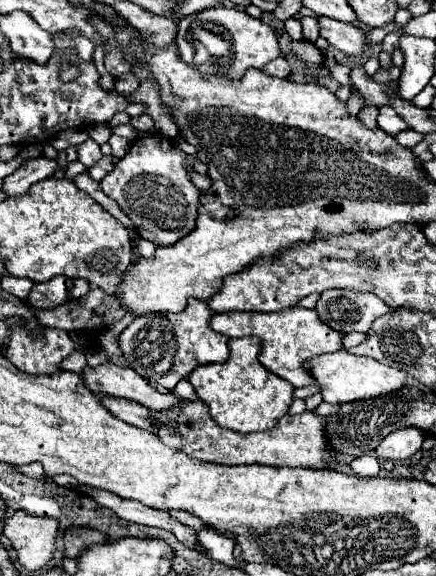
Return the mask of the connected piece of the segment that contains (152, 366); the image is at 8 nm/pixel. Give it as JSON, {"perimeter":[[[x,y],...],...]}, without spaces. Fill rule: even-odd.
{"perimeter":[[[189,299],[187,309],[177,315],[149,313],[137,317],[119,335],[119,349],[133,371],[137,371],[143,379],[159,387],[167,387],[167,391],[171,391],[181,379],[187,379],[195,367],[209,363],[223,363],[227,359],[229,339],[209,329],[211,315],[213,311],[205,301]]]}

